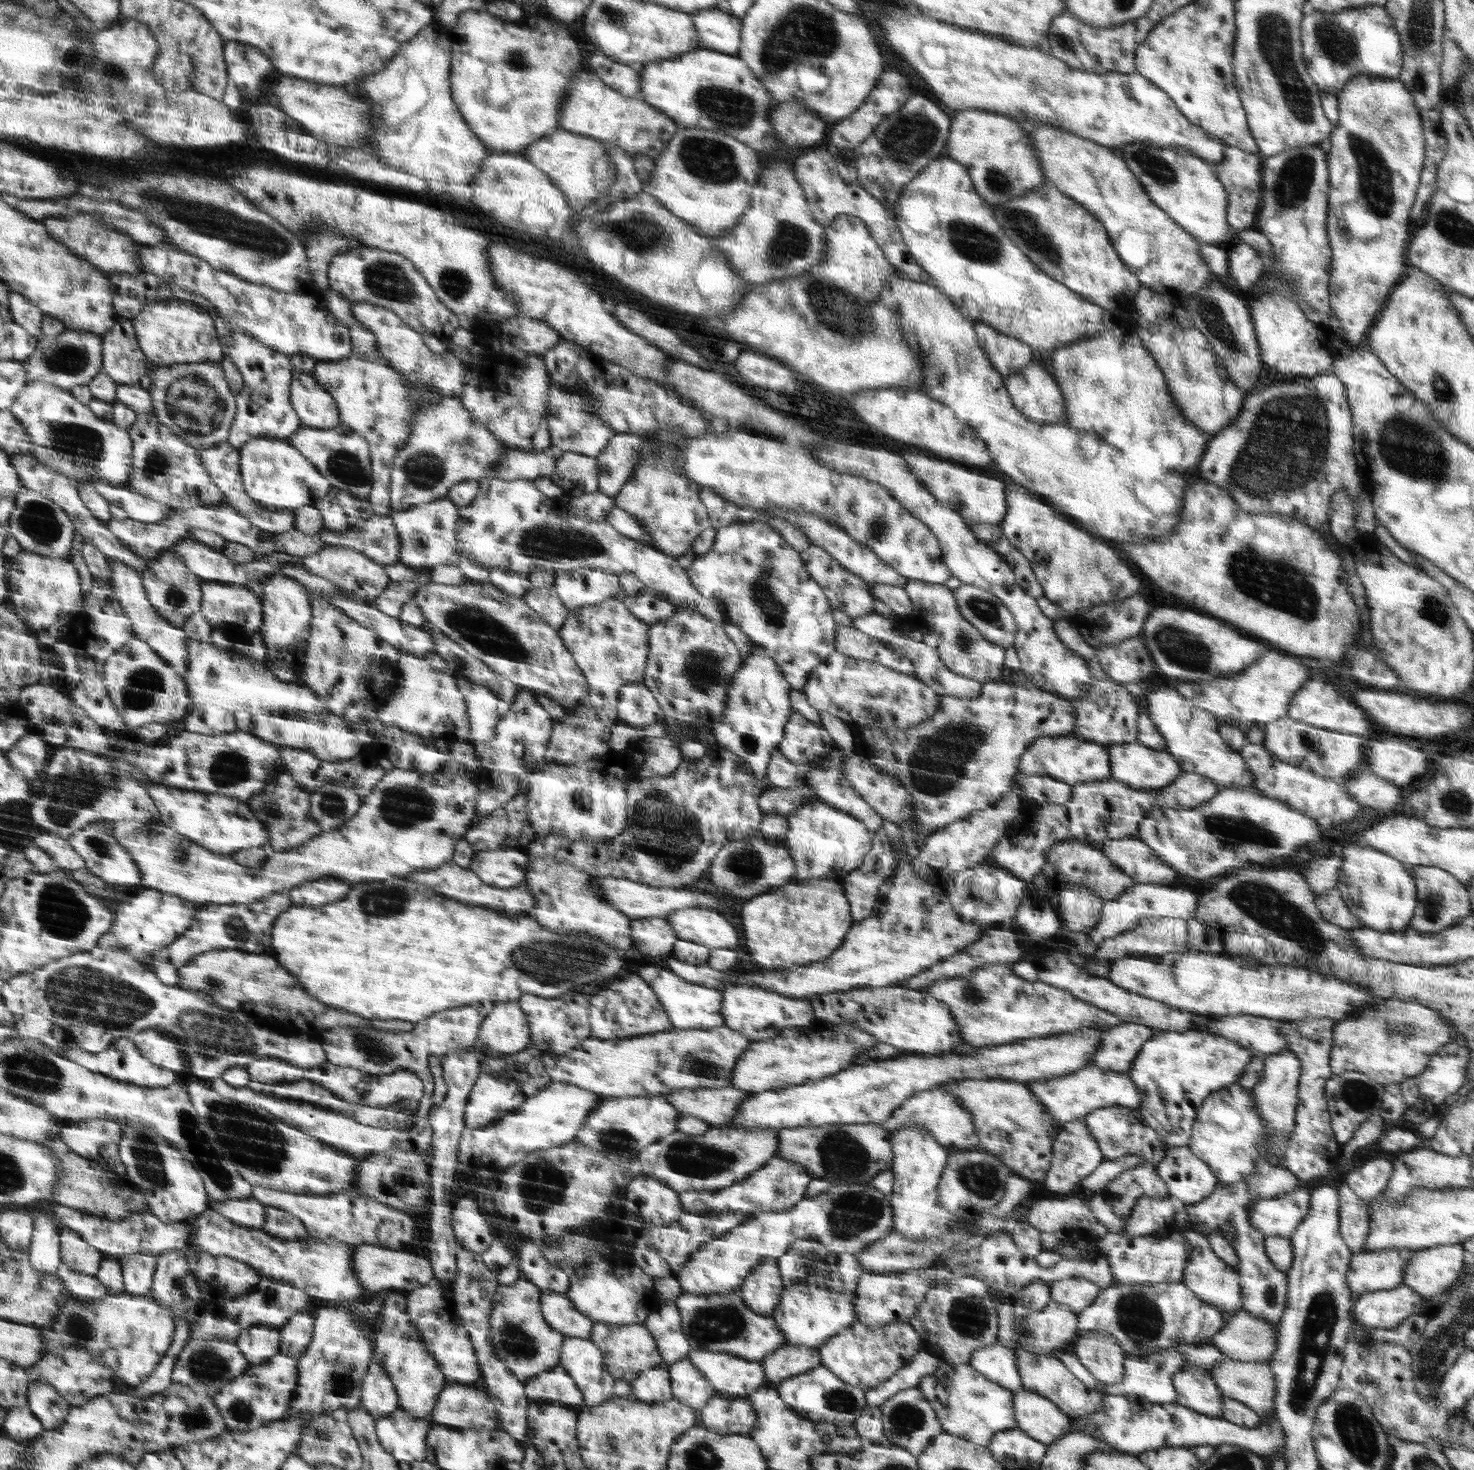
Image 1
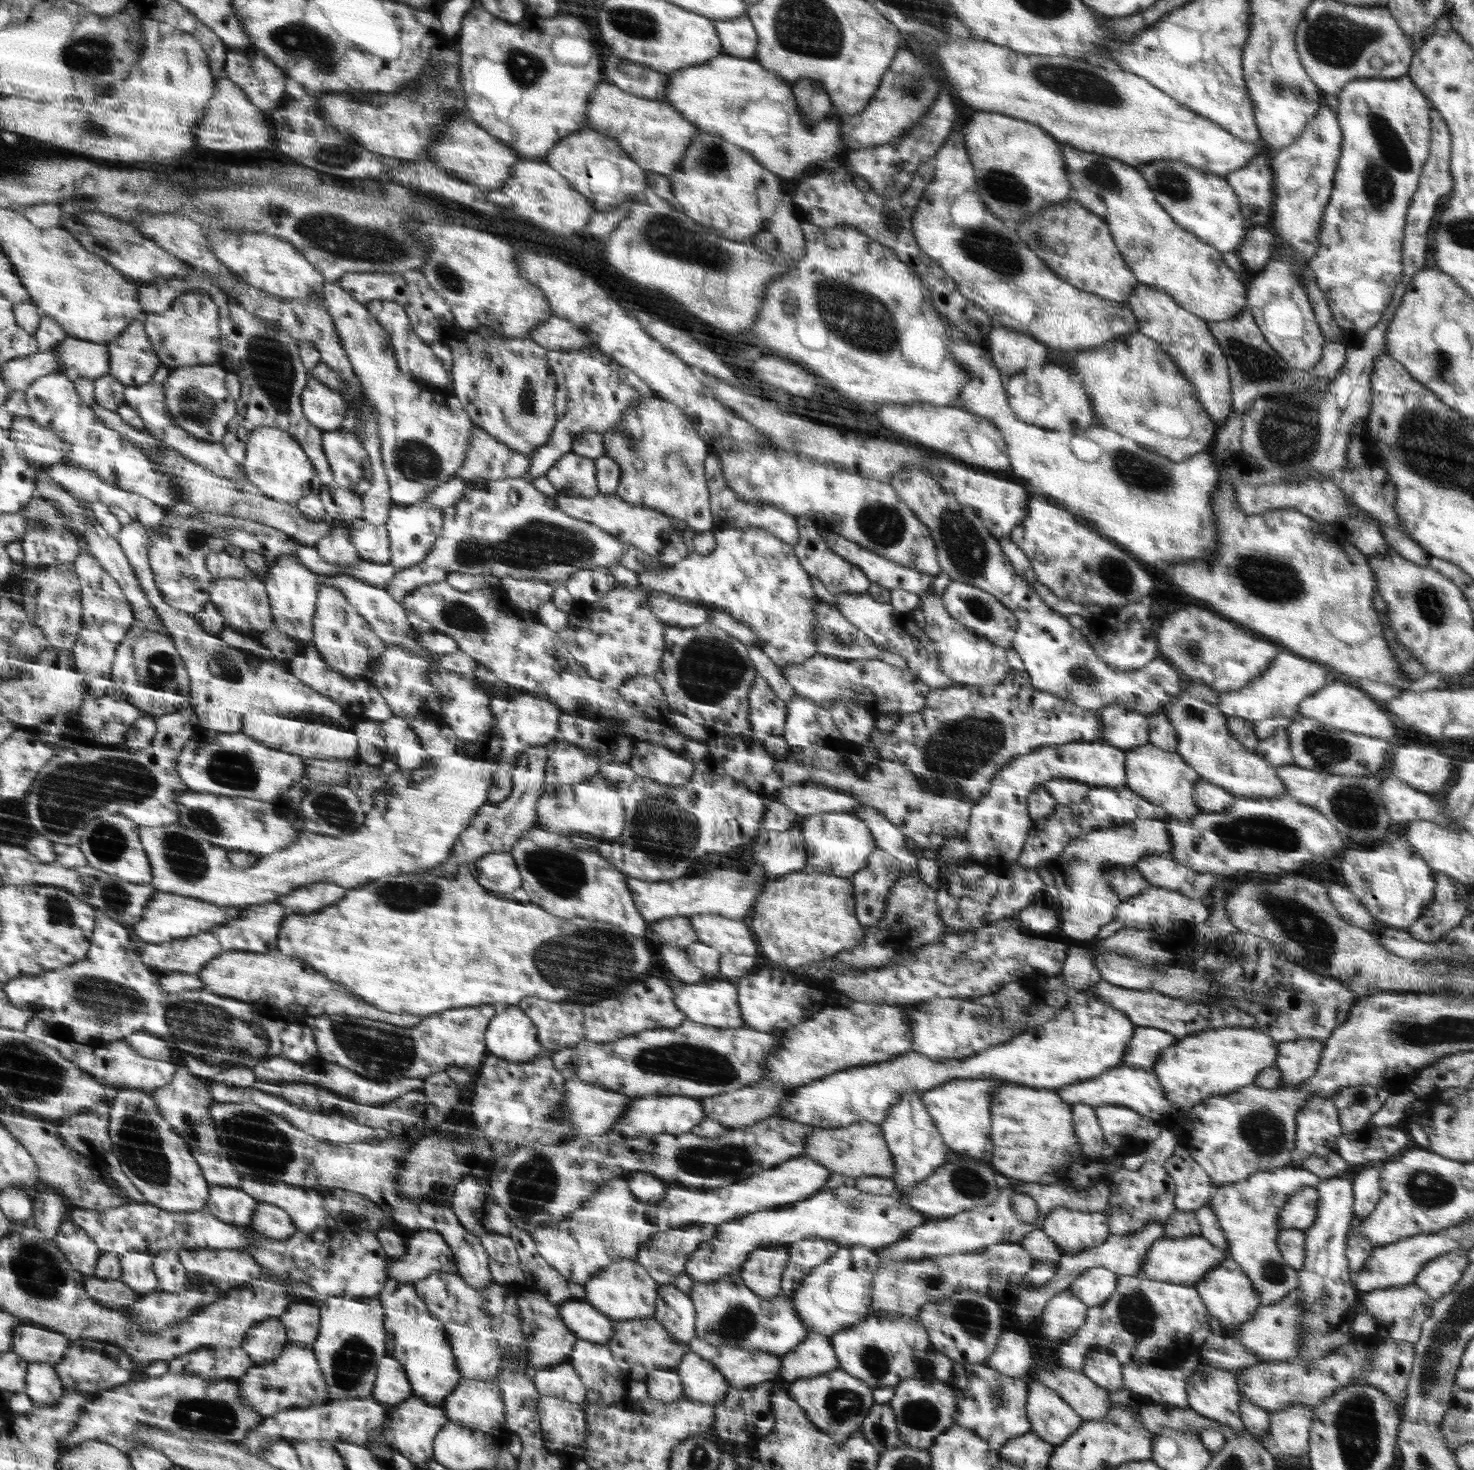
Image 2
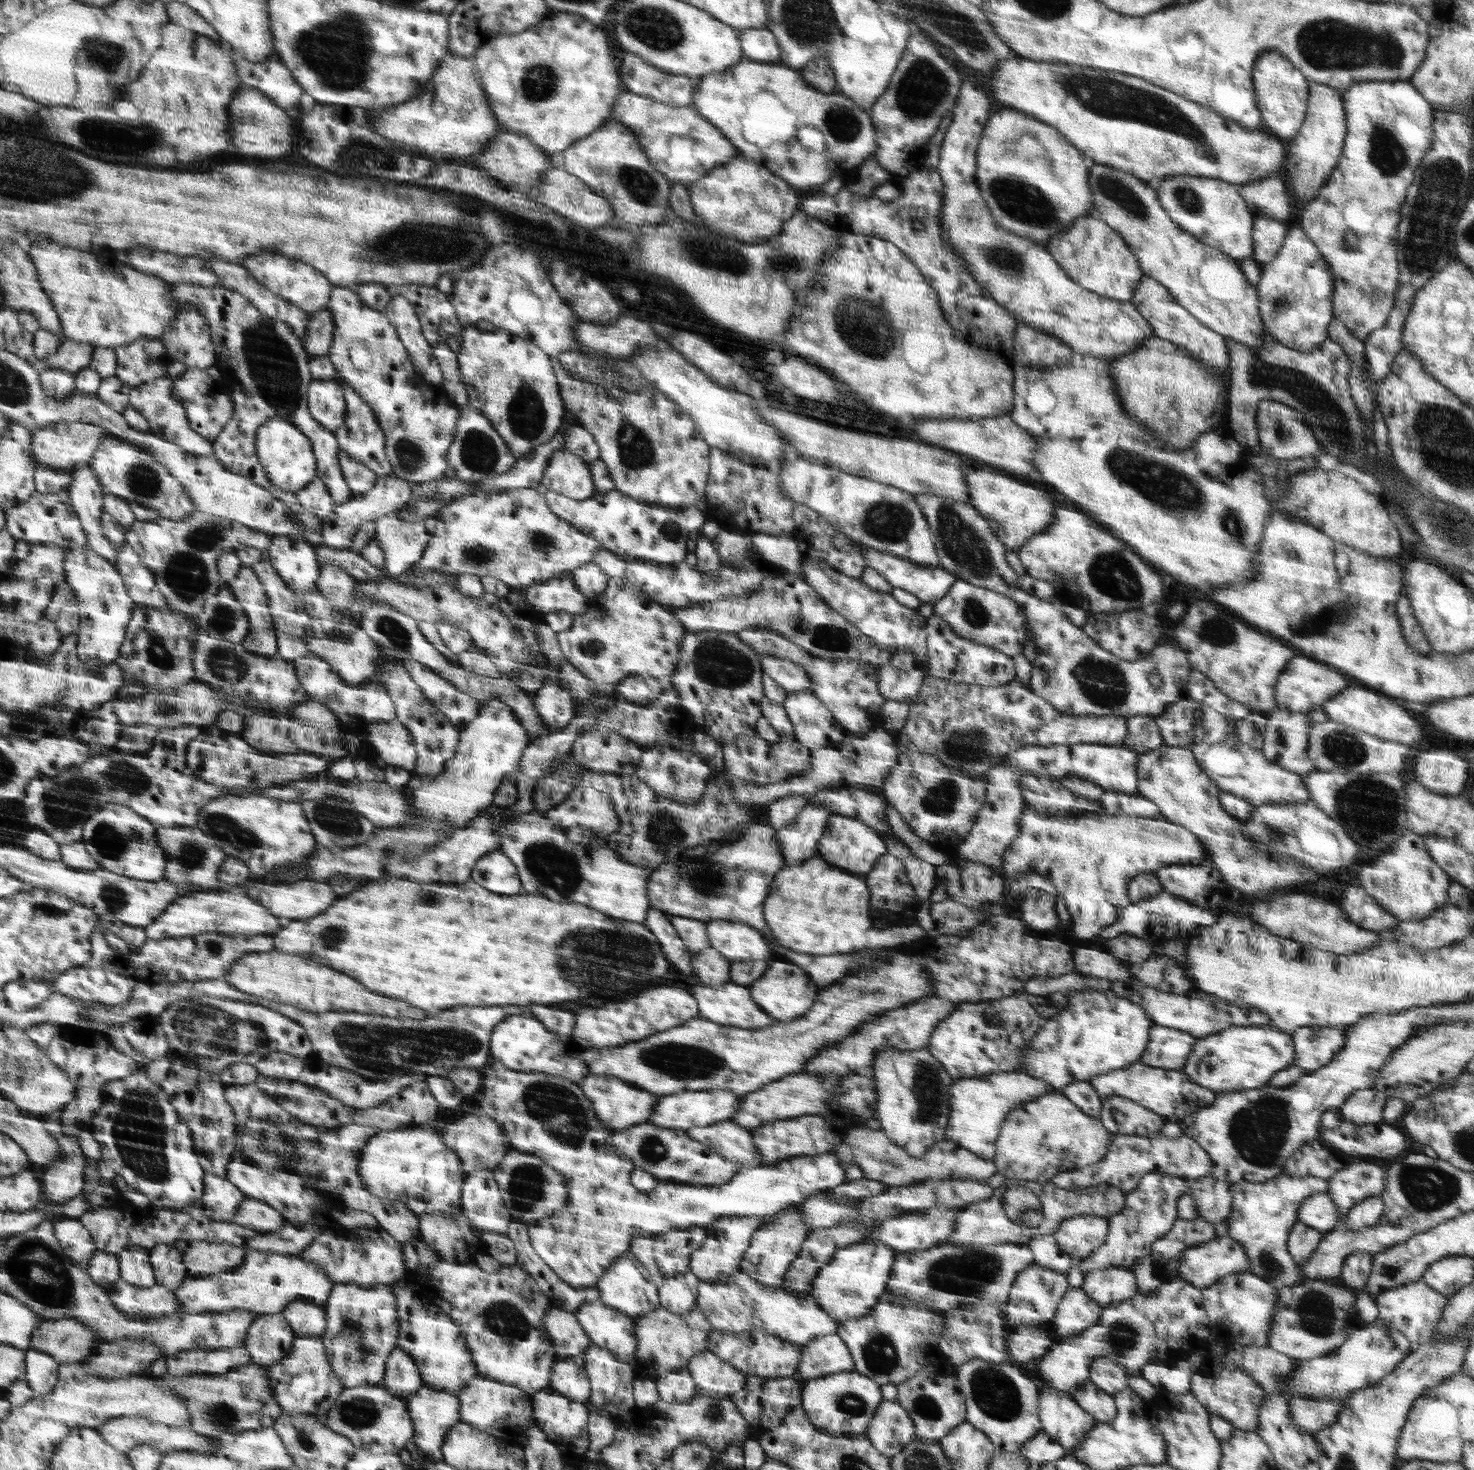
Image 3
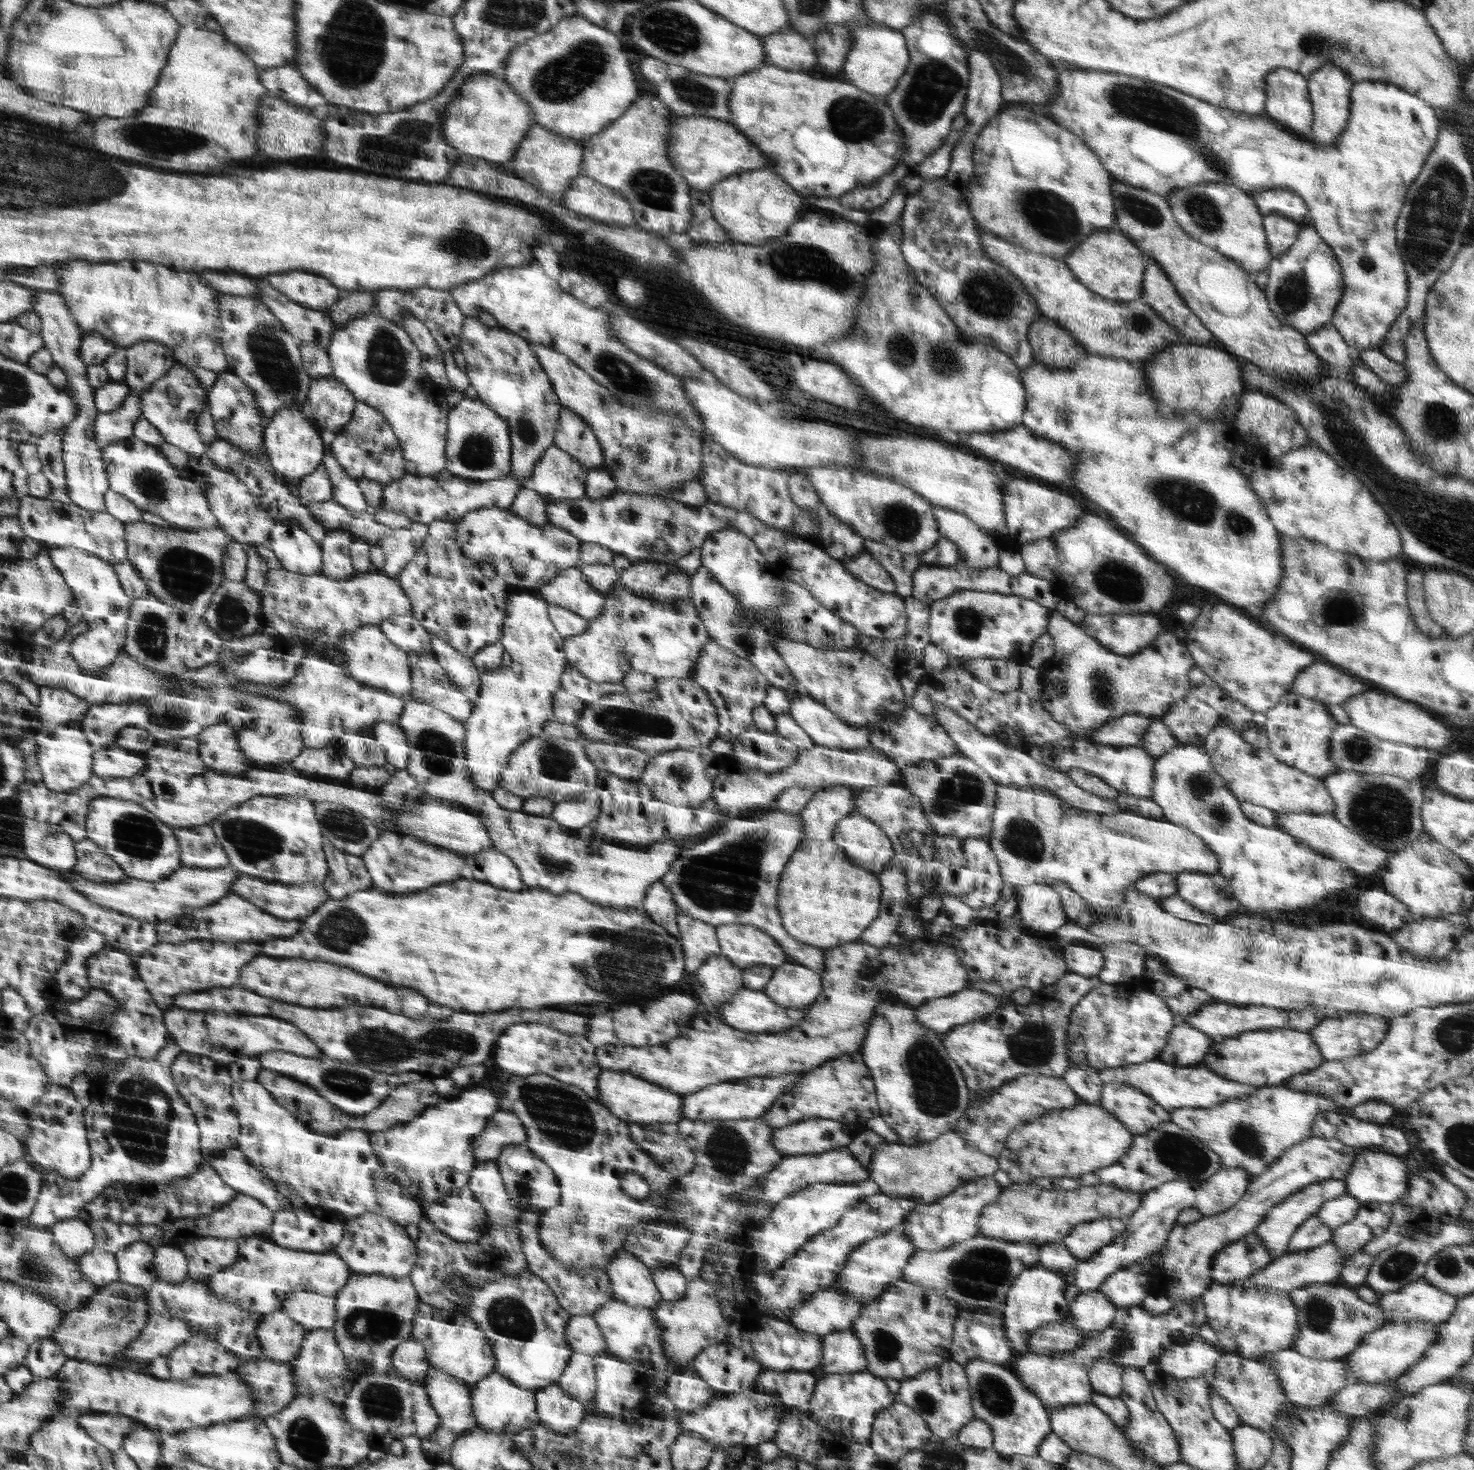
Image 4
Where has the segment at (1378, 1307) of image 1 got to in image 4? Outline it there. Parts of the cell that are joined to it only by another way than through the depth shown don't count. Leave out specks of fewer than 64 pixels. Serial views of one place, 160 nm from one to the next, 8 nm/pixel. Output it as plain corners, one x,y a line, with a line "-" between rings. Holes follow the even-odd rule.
1426,1279
1407,1284
1394,1292
1387,1292
1379,1299
1389,1322
1444,1322
1455,1311
1457,1297
1432,1286

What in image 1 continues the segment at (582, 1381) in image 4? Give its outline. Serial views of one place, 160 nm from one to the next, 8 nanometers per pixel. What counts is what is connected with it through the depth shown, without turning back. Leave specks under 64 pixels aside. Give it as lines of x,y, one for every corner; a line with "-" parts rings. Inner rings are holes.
560,1366
551,1369
548,1372
540,1373
534,1378
530,1379
525,1383
525,1393
526,1398
532,1402
536,1403
540,1400
548,1403
560,1403
560,1404
582,1404
582,1391
579,1389
579,1385
572,1380
571,1376

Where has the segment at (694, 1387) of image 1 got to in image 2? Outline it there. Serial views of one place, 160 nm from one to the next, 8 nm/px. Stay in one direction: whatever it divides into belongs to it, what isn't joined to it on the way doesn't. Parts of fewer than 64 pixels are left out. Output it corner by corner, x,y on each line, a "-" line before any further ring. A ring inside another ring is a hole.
688,1351
674,1370
682,1380
686,1399
715,1404
726,1396
730,1388
723,1373
694,1352

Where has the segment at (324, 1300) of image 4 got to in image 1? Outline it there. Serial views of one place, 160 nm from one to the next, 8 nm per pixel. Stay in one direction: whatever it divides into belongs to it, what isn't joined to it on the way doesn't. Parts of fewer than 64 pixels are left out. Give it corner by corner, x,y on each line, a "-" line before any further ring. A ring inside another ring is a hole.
307,1308
292,1316
291,1320
279,1329
282,1334
282,1343
279,1352
286,1356
300,1358
311,1344
315,1332
314,1308

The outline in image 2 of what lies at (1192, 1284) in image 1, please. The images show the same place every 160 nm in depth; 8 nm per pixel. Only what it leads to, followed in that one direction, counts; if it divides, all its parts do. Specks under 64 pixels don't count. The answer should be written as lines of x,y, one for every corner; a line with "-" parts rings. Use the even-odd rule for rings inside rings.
1232,1258
1224,1260
1224,1264
1218,1264
1216,1268
1208,1270
1202,1280
1194,1284
1197,1293
1202,1298
1208,1312
1215,1316
1221,1324
1221,1329
1228,1337
1233,1337
1240,1324
1251,1319
1255,1310
1259,1308
1260,1299
1253,1289
1252,1281
1240,1269
1240,1266

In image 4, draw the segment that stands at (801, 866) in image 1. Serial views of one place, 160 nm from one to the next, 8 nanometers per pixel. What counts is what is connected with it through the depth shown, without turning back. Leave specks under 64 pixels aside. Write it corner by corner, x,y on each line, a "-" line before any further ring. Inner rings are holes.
856,812
839,820
831,840
844,848
852,865
874,874
888,868
895,858
887,833
875,821

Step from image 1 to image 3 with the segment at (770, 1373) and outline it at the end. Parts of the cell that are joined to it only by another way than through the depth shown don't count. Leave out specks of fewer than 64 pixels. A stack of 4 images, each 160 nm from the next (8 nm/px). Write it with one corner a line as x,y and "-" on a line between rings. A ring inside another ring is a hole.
836,1334
821,1335
804,1346
804,1355
796,1375
802,1381
852,1371
854,1357
847,1342

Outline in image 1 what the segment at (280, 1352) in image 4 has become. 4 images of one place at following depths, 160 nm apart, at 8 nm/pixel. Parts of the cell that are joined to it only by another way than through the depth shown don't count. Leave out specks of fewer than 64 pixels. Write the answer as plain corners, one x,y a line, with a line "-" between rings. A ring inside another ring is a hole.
251,1327
242,1332
237,1343
243,1355
252,1361
253,1365
262,1365
280,1353
282,1334
278,1328

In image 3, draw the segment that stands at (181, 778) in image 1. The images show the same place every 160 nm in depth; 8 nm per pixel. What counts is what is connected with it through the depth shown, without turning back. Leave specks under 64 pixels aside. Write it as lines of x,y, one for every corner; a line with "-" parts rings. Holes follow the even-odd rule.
215,725
201,728
199,736
192,748
188,748
187,764
192,764
192,772
196,772
208,784
226,791
240,789
266,789
296,781
308,781
321,777
327,772
334,760
311,753
299,754
264,754
252,748
241,734
224,732

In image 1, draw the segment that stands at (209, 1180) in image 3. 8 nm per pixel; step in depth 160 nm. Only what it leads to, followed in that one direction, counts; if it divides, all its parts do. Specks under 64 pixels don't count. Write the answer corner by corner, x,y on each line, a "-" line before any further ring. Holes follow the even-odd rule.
251,1197
240,1198
226,1202
211,1201
210,1208
214,1212
228,1218
236,1225
250,1229
263,1229
264,1220
267,1219
266,1206

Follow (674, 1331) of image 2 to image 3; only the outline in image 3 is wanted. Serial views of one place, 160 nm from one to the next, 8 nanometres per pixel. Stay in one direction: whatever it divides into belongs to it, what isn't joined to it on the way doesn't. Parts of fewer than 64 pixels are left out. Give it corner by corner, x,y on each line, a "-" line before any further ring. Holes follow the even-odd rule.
683,1275
664,1277
658,1282
659,1304
676,1314
687,1314
695,1306
694,1294

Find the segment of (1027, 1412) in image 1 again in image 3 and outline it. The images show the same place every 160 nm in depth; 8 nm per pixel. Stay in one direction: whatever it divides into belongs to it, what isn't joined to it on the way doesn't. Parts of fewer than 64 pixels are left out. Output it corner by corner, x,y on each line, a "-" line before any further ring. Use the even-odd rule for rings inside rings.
1042,1385
1039,1389
1038,1408
1038,1418
1040,1419
1042,1430
1067,1450
1080,1444
1086,1433
1092,1430
1097,1423
1088,1412
1076,1404
1076,1401
1068,1393
1045,1385

